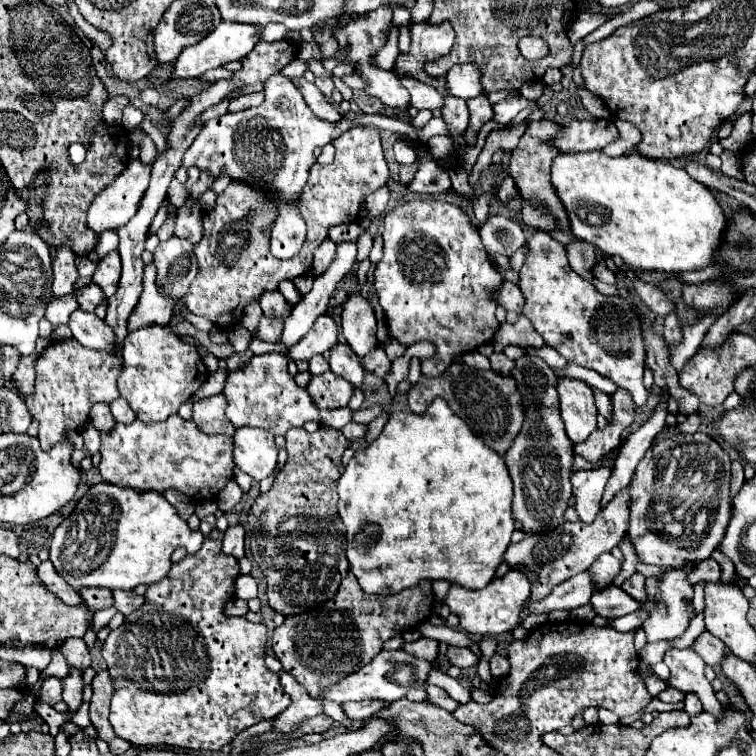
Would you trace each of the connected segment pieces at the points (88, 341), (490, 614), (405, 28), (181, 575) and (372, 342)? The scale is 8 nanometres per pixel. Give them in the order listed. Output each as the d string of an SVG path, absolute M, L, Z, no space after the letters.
M75 310L71 314L69 328L73 332L73 338L85 348L119 354L119 350L115 350L115 334L111 334L111 328L101 318L97 318L95 312Z
M509 570L501 580L493 580L483 590L471 592L459 586L451 586L443 602L449 606L453 614L459 616L461 630L479 636L497 636L497 634L511 632L515 630L515 626L519 626L521 622L519 612L523 602L529 598L529 594L531 594L531 582L527 580L527 576L523 572Z
M401 24L401 26L397 26L397 30L399 30L399 42L397 42L399 52L407 52L411 46L411 26Z
M207 538L197 554L193 554L193 556L187 554L183 560L179 560L171 566L171 574L167 574L167 578L163 578L163 582L155 582L155 586L149 586L147 594L145 594L145 604L139 610L135 610L133 614L129 614L125 618L125 622L107 636L101 652L103 652L103 658L107 662L107 670L111 674L113 688L115 688L113 698L111 698L109 722L111 722L113 730L119 738L135 744L137 748L181 748L181 750L193 750L193 752L217 752L223 746L231 744L231 740L241 730L245 730L245 728L249 728L261 720L269 720L269 718L279 716L291 704L291 698L283 692L283 688L279 684L279 674L269 672L265 662L263 662L265 642L267 642L265 624L251 624L243 616L235 618L235 616L223 614L225 602L229 598L233 598L233 584L235 584L237 576L239 576L239 562L235 558L223 554L221 540Z
M357 292L349 294L341 306L341 330L347 344L359 358L367 356L367 352L377 346L377 318L373 306Z

